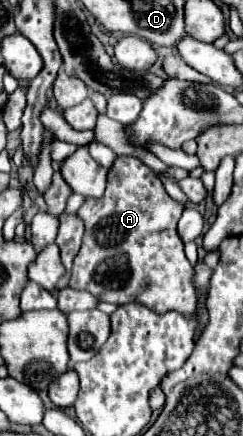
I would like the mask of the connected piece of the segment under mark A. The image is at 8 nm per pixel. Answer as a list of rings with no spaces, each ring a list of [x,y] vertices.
[[[119,156],[107,176],[107,190],[101,198],[87,198],[79,208],[79,216],[85,222],[85,236],[81,250],[73,260],[69,286],[75,290],[87,290],[103,302],[125,304],[141,302],[159,314],[167,310],[179,310],[183,314],[193,314],[195,310],[195,288],[193,288],[193,266],[189,264],[183,240],[179,238],[175,226],[181,218],[183,206],[175,202],[161,186],[157,174],[145,166],[139,158]]]

